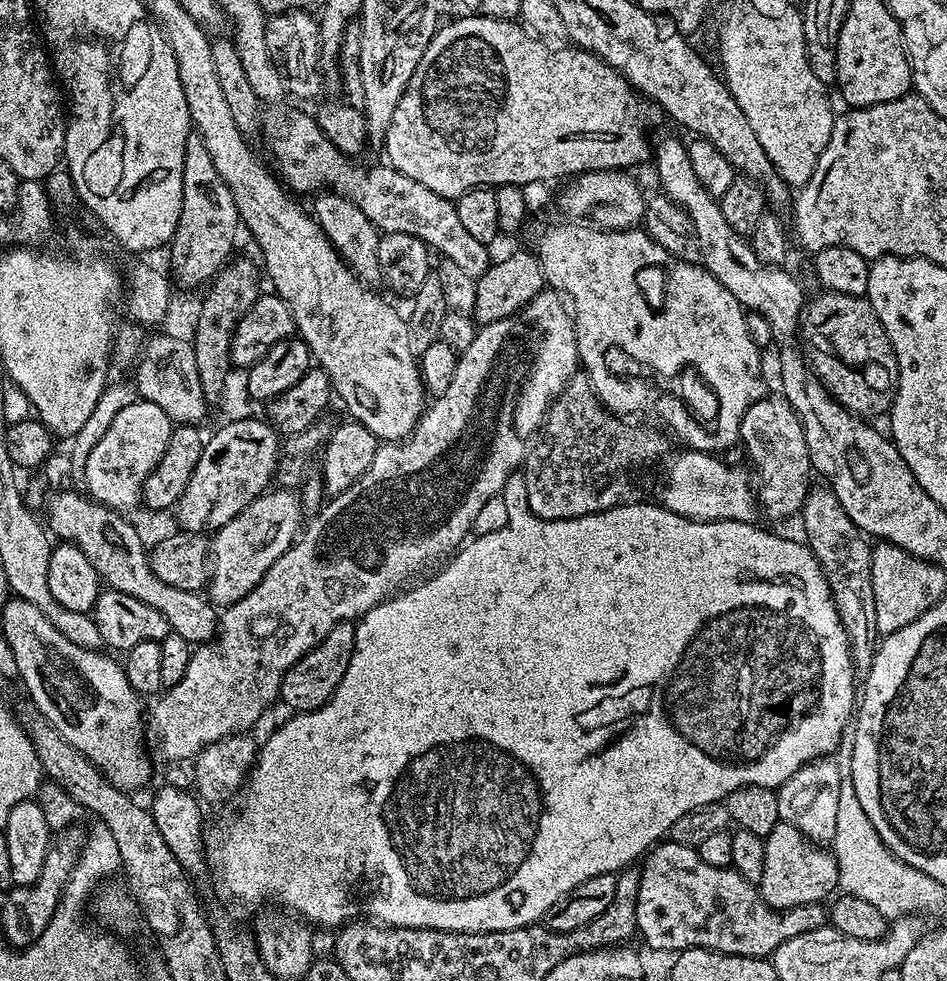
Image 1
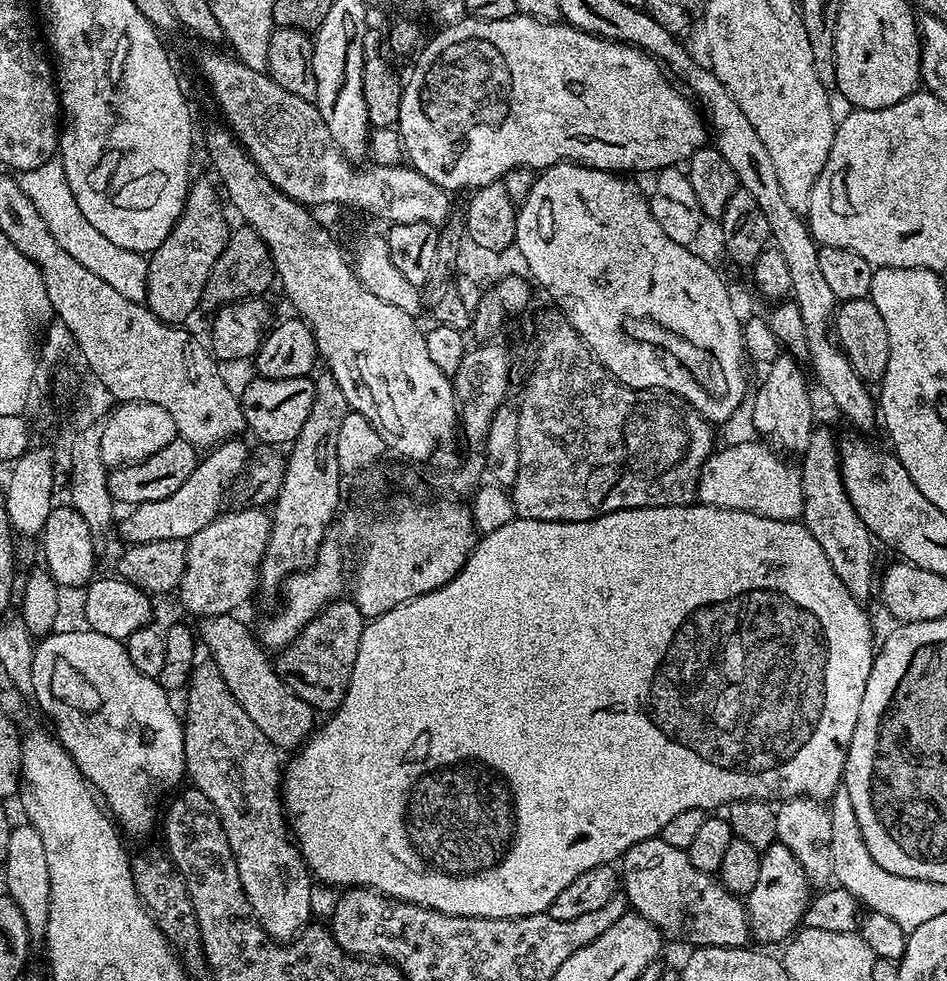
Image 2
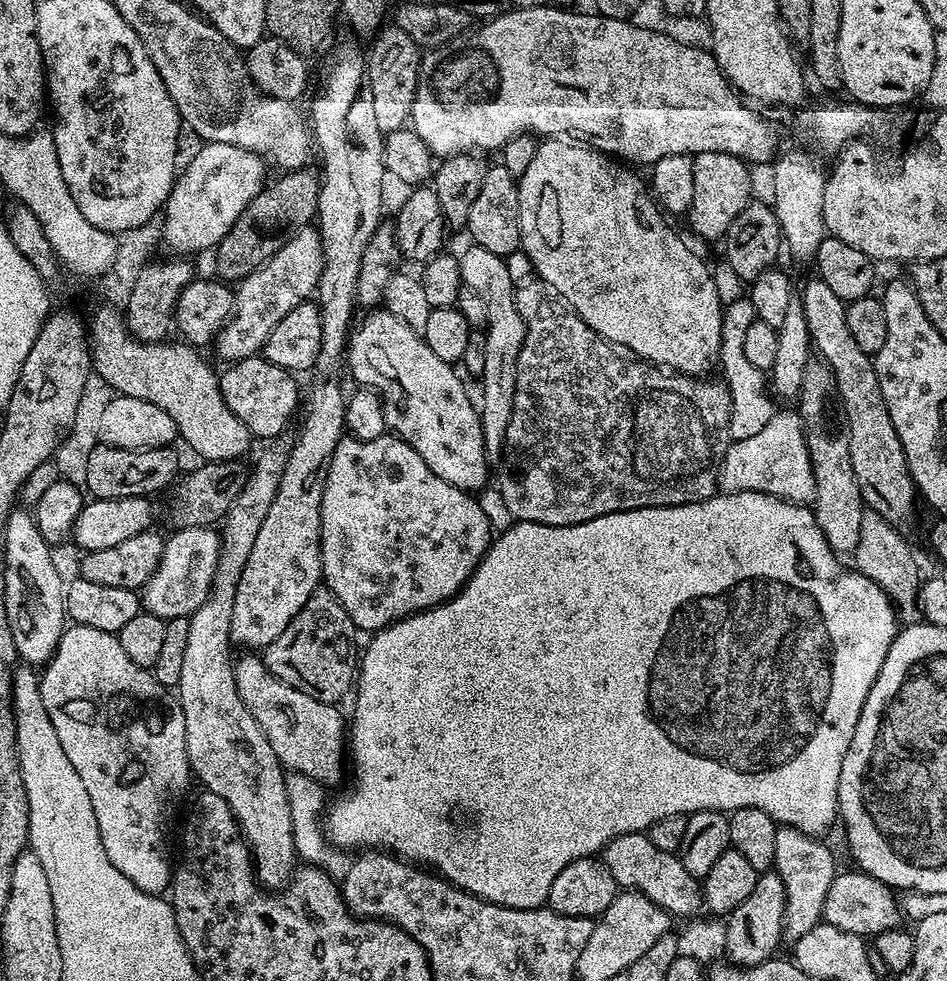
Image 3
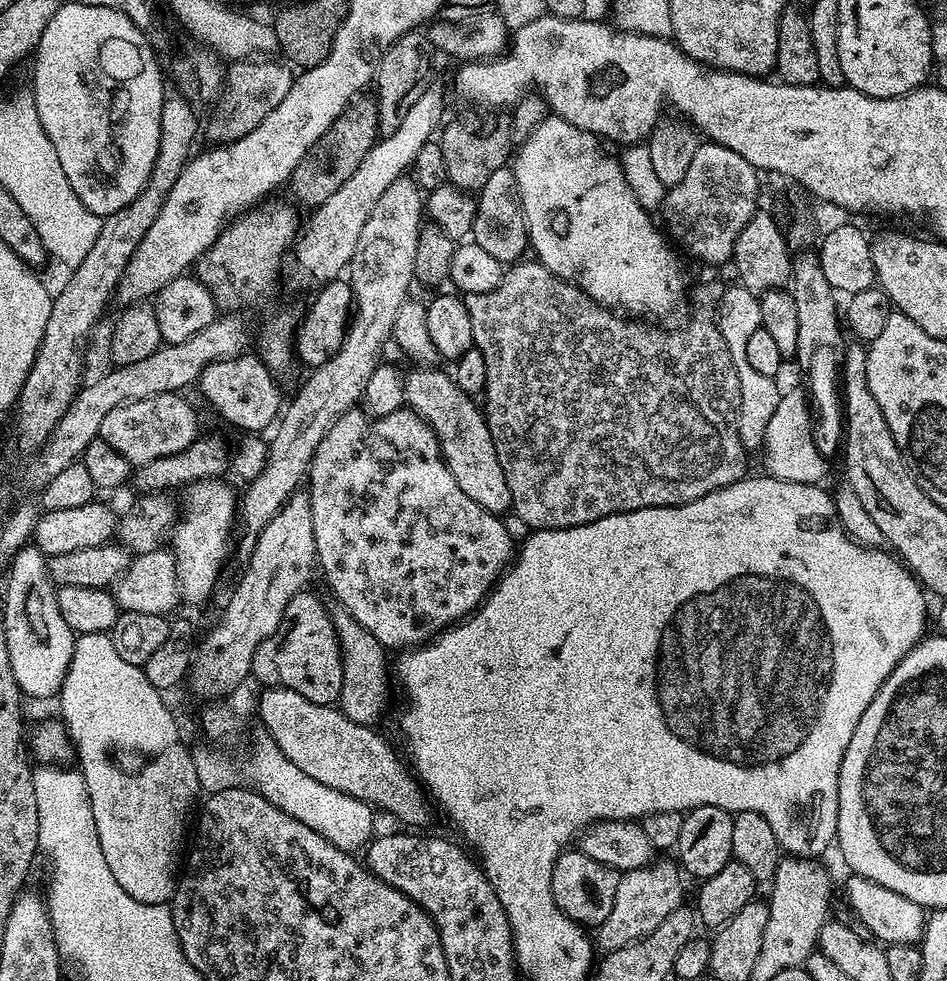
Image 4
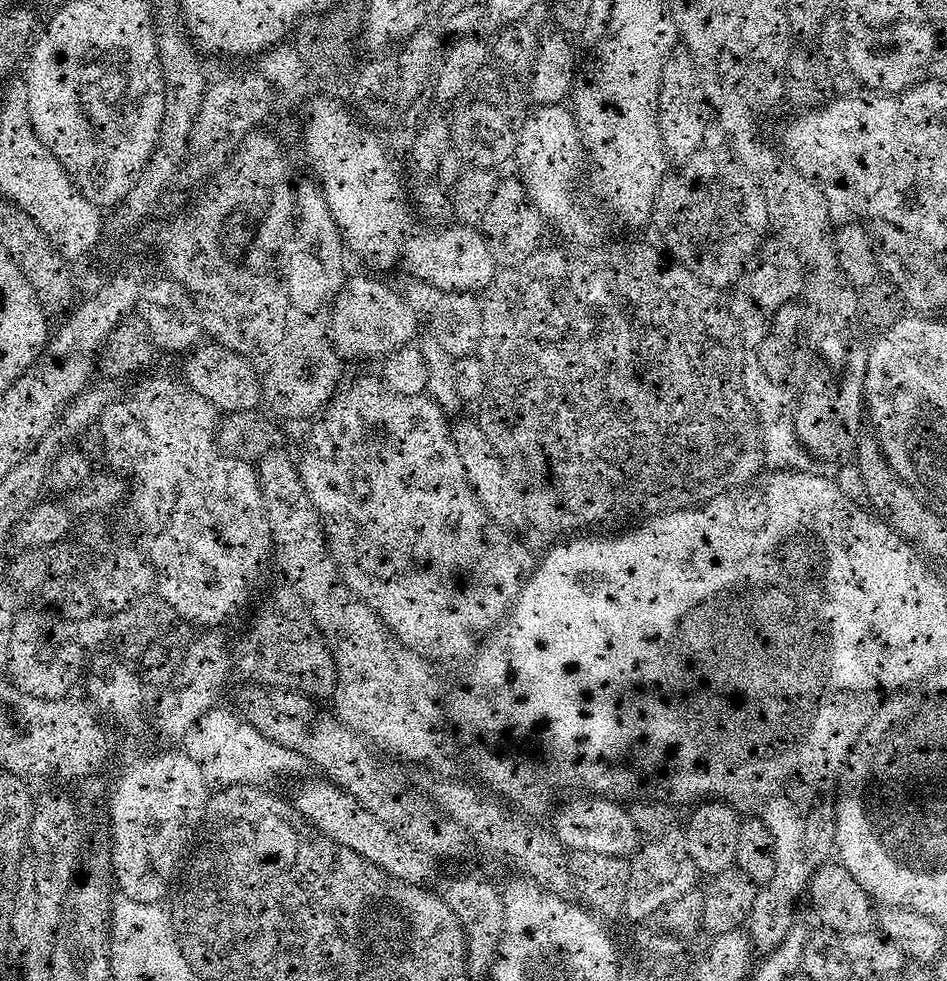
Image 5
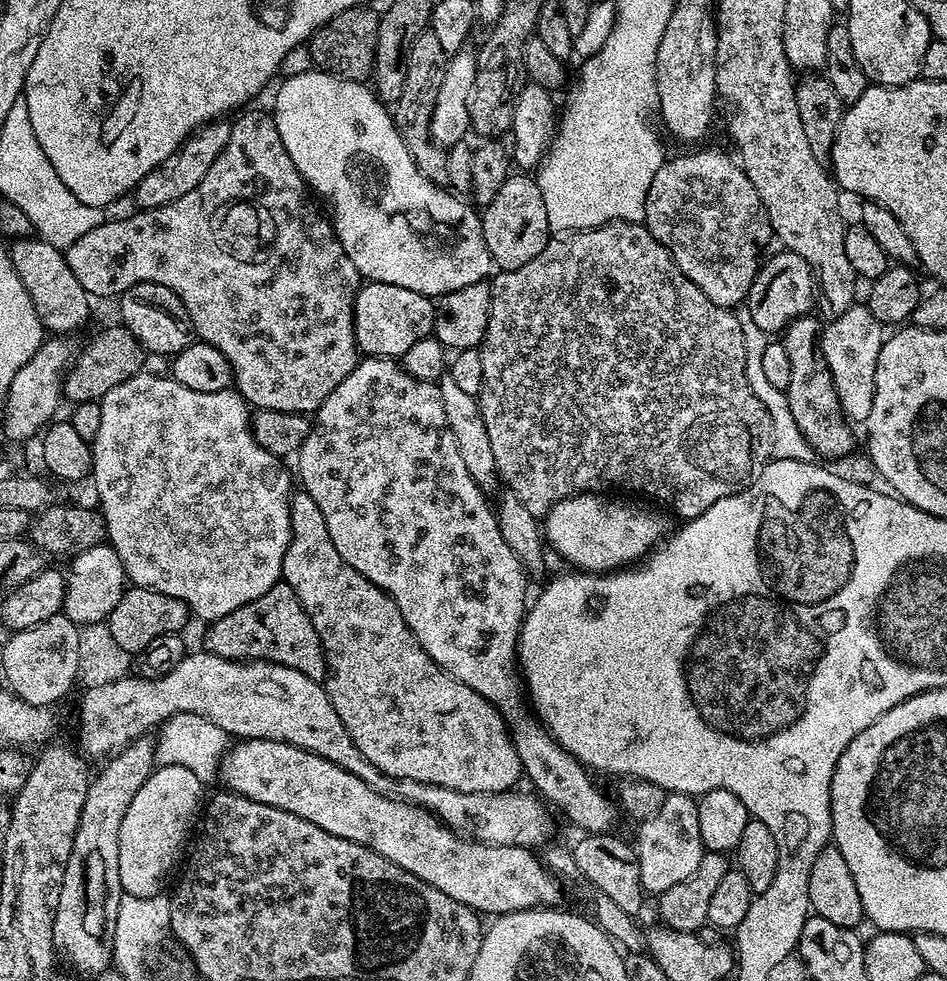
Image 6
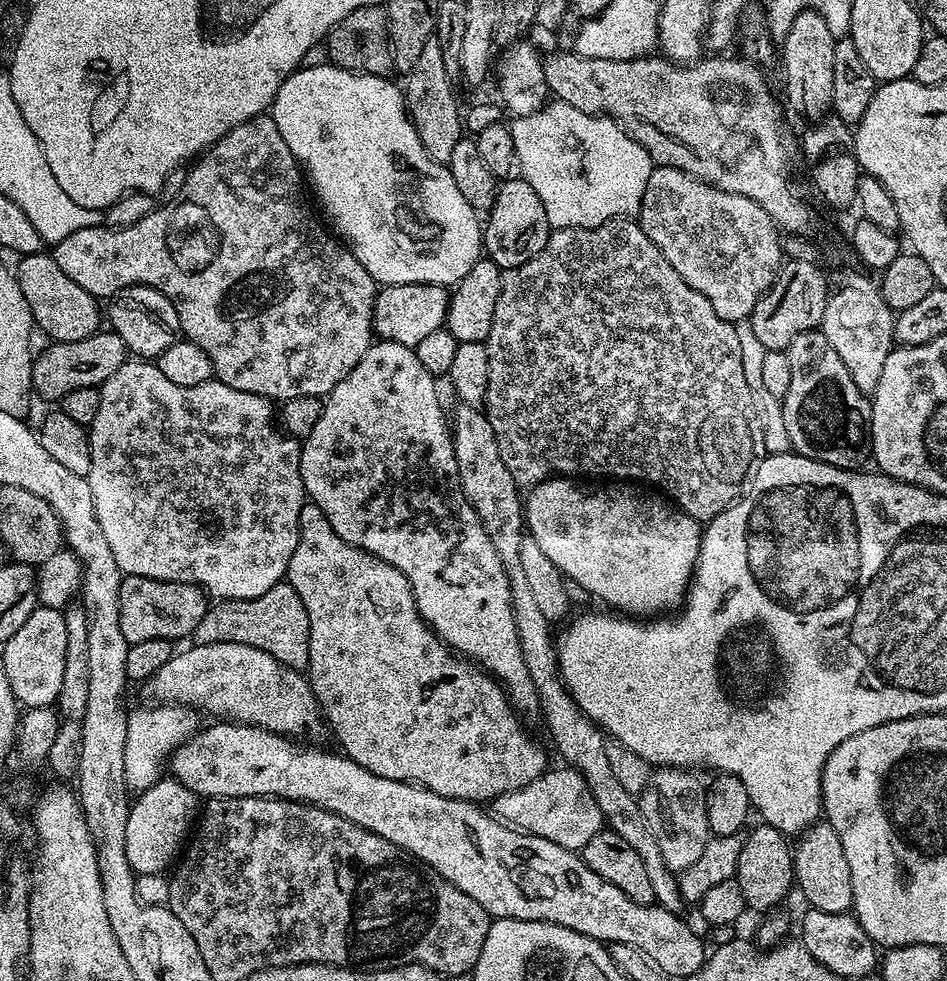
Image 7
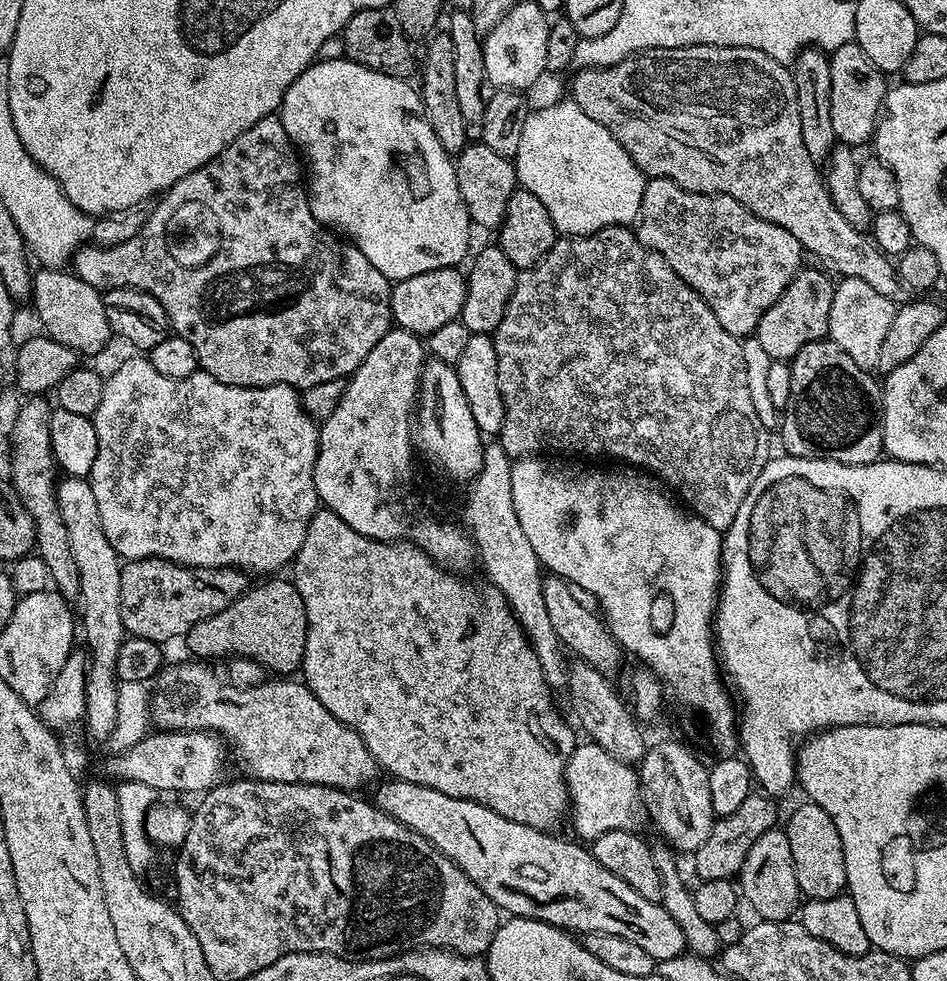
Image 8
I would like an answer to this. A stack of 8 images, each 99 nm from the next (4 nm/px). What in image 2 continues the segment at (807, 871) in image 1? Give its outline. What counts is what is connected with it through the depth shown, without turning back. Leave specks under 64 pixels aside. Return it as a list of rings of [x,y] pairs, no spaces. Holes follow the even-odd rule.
[[[782,843],[763,849],[758,883],[746,898],[751,939],[757,940],[755,943],[760,946],[783,945],[803,925],[809,899],[810,885],[802,870],[802,862],[798,862],[798,858],[794,858],[794,854],[790,854],[788,847]]]

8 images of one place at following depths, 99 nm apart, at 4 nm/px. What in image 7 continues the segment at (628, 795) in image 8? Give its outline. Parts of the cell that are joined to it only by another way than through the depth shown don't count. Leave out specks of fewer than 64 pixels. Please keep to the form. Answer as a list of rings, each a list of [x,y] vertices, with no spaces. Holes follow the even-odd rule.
[[[571,766],[559,767],[545,771],[543,776],[518,790],[497,796],[490,808],[496,819],[508,827],[546,838],[546,842],[558,842],[558,846],[579,853],[605,827],[604,815],[590,794],[584,775]]]

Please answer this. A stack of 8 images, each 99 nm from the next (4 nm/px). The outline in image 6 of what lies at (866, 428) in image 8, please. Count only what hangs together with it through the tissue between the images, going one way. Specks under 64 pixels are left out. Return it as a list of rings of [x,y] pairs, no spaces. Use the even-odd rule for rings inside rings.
[[[812,314],[799,316],[782,333],[782,343],[790,357],[790,386],[786,393],[790,414],[794,414],[794,422],[798,422],[802,438],[810,442],[817,457],[848,456],[852,452],[853,425],[844,415],[836,393],[836,383],[832,381],[832,372],[820,353],[818,337],[822,331],[822,324],[814,317]]]

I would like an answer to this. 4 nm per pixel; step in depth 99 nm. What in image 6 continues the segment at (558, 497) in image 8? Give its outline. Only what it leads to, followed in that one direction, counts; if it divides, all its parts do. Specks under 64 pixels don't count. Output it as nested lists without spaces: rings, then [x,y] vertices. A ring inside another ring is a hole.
[[[595,492],[565,496],[563,500],[557,500],[543,517],[542,531],[551,551],[553,548],[558,555],[565,556],[573,569],[601,574],[614,572],[643,560],[665,539],[669,531],[668,520],[655,503],[640,498],[608,499],[612,498]]]

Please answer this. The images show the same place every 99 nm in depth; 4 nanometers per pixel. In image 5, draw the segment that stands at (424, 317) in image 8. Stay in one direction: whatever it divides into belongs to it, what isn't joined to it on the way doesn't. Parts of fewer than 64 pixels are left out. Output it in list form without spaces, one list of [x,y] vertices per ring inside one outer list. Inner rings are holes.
[[[352,276],[345,279],[340,287],[340,292],[336,295],[336,300],[332,303],[332,312],[328,316],[328,337],[332,340],[332,345],[336,348],[337,354],[345,361],[352,360],[355,356],[377,356],[383,358],[388,353],[405,347],[408,340],[417,335],[416,312],[388,285],[380,280],[375,280],[372,276]]]

